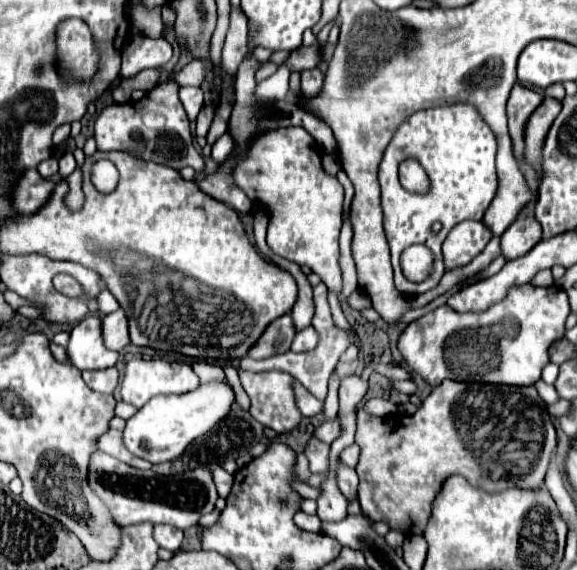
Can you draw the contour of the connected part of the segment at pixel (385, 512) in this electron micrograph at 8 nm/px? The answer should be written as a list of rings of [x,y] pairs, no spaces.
[[[446,379],[422,401],[414,415],[368,415],[364,407],[356,411],[356,443],[360,445],[360,459],[356,473],[360,477],[358,495],[364,515],[370,521],[384,521],[390,529],[404,535],[422,535],[432,513],[432,503],[442,483],[452,475],[462,475],[472,487],[486,493],[498,493],[508,487],[540,489],[550,463],[550,455],[556,449],[556,429],[546,411],[546,403],[536,389],[514,385],[488,385],[476,381],[452,381]]]

